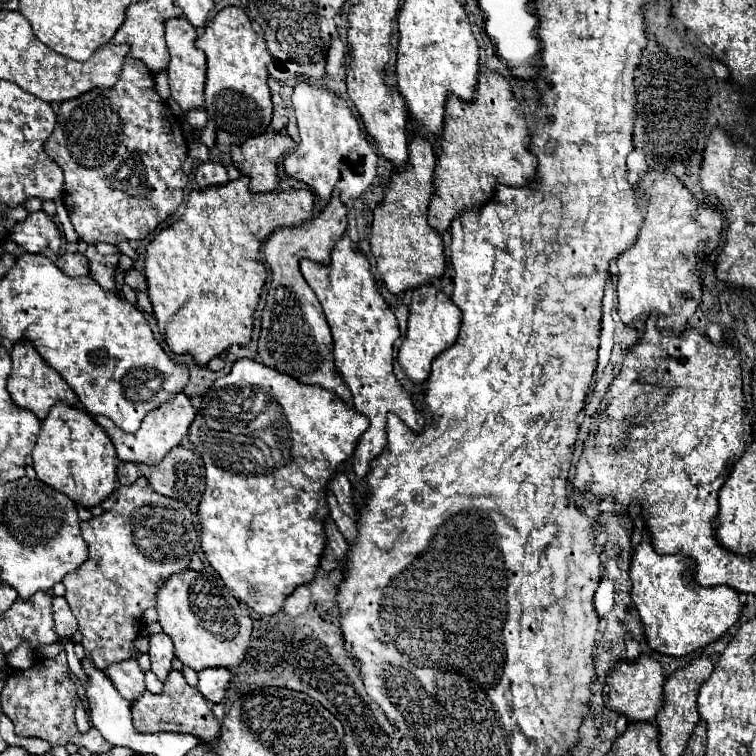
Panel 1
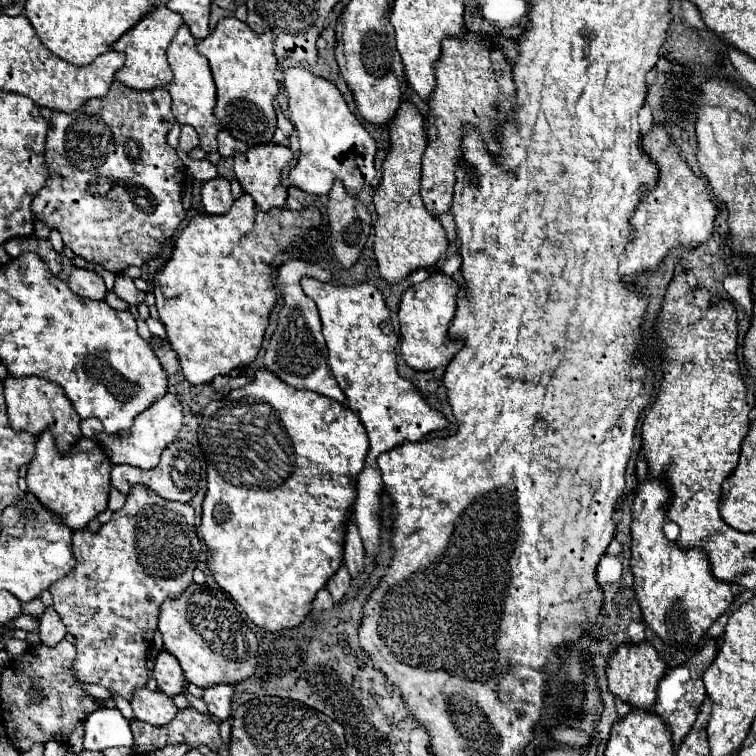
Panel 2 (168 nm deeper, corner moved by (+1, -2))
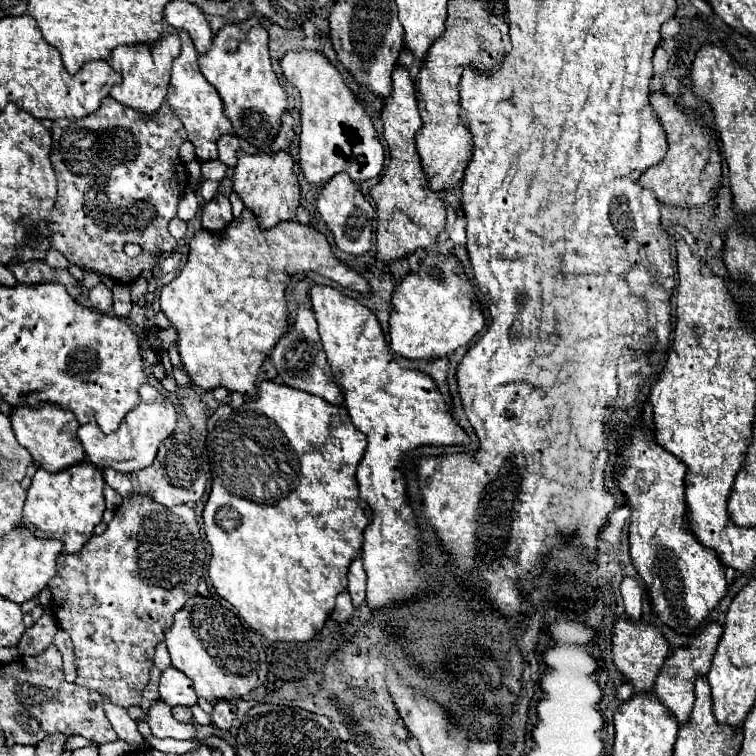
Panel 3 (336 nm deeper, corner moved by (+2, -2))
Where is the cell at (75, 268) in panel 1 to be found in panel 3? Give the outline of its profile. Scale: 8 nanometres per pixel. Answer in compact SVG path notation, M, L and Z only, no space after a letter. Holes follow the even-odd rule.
M98 282L94 288L88 290L88 300L98 312L110 312L112 310L112 292L106 284Z

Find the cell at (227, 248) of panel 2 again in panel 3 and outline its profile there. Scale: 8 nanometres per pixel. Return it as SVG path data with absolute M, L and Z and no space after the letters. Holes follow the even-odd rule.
M246 208L238 220L232 220L222 232L198 230L190 240L190 254L180 274L160 290L160 308L178 332L178 352L194 386L212 390L224 386L230 392L252 396L256 390L256 374L266 354L274 348L278 338L288 330L288 310L284 290L292 274L320 272L332 276L334 282L356 292L368 292L370 286L354 270L346 268L330 250L330 244L322 232L314 226L300 224L296 220L280 222L268 230L258 226L256 216Z

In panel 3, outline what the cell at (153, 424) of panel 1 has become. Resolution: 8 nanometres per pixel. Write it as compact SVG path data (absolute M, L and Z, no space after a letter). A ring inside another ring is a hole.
M144 384L140 388L142 402L126 414L120 428L112 434L104 434L100 428L96 428L96 422L88 422L78 428L78 438L86 450L86 456L92 464L98 468L114 468L120 472L138 472L148 468L158 452L158 446L174 432L176 428L176 408L160 390L156 390L150 384Z

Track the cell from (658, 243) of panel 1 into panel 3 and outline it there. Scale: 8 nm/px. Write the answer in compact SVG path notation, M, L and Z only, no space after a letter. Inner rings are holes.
M664 92L652 94L650 104L652 104L652 110L658 116L658 120L660 120L664 132L666 132L668 152L666 152L666 156L660 164L648 168L640 176L638 184L642 188L652 190L660 204L680 206L680 208L686 208L686 210L702 208L704 204L708 204L710 200L716 198L714 190L718 190L720 174L722 174L716 136L712 134L712 130L708 130L704 126L702 120L696 120L694 116L680 112L676 108L676 104ZM712 144L714 144L714 148L712 148Z

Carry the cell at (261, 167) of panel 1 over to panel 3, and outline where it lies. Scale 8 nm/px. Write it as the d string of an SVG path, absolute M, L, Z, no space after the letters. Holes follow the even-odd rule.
M238 152L238 164L234 168L234 192L242 198L246 208L250 208L262 228L272 228L278 222L294 220L296 208L300 204L300 186L294 174L294 158L288 152L274 154L246 154Z

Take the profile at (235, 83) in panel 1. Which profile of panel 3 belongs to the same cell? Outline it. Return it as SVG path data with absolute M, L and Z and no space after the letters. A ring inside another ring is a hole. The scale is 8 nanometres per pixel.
M258 22L224 24L212 40L206 54L198 58L200 72L218 90L224 102L224 114L234 126L234 134L258 150L270 148L274 142L280 116L286 110L286 92L282 90L268 54L268 32Z

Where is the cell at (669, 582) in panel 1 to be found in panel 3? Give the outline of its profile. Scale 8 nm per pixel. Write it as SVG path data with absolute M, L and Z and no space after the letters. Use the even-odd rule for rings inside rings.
M644 424L634 428L630 438L632 444L622 448L626 470L618 478L618 486L632 510L628 528L630 556L638 576L648 586L658 618L676 634L694 634L728 592L724 566L718 554L702 546L684 526L684 474L688 468L660 448L652 438L652 430Z

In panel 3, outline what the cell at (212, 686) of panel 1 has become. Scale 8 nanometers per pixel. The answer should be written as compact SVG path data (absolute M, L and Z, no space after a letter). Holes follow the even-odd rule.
M220 700L214 704L214 712L212 712L212 722L222 728L222 730L230 730L232 722L236 718L236 706L230 700Z

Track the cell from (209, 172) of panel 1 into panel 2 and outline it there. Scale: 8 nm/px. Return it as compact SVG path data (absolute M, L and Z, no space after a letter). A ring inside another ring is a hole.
M213 178L201 186L201 198L203 208L207 214L225 214L229 212L233 204L229 180L225 178Z

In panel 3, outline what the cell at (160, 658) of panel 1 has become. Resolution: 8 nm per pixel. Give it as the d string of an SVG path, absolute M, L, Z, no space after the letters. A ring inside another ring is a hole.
M168 666L160 676L160 698L170 706L192 706L196 704L198 696L192 688L192 680L188 680L188 676L174 666Z

